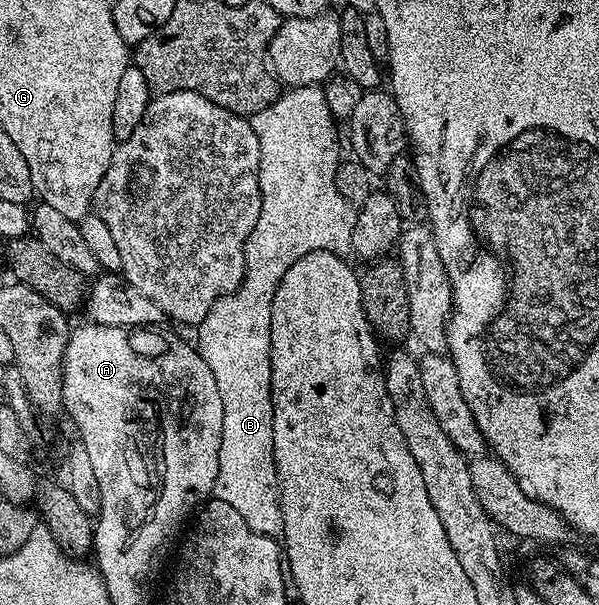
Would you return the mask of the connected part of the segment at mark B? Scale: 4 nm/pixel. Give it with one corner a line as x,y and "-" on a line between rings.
300,85
288,88
286,91
280,92
278,99
273,104
261,111
257,111
249,120
253,131
257,135
260,151
261,215
257,219
257,227
253,227
253,231
245,243
247,269
243,272
243,282
235,288
235,292
227,293
221,299
217,299
217,303
213,303
209,315
205,315
205,319
197,326
197,333
199,333
197,348
201,359
205,359
205,363
209,363
209,371
213,371
213,379
217,383
217,392
221,395
221,411
223,412
221,415
221,455
217,463
214,500
229,503
229,507
235,508
241,514
241,519
245,519
245,523
249,523
249,527
253,531
257,531
266,537
279,539
283,536
283,516
279,506
279,480
277,479
277,467
275,466
275,456
273,455
273,399
271,398
271,312
273,311
273,295
277,291
285,271
289,271
289,267
293,267
293,263
297,263
297,259
301,259
313,251
329,251
344,259
352,256
351,244
353,243
357,209
356,206
349,204
345,199
341,199
341,191
337,191
335,176
341,160
339,133
335,130
337,119
329,111
327,90
323,85

